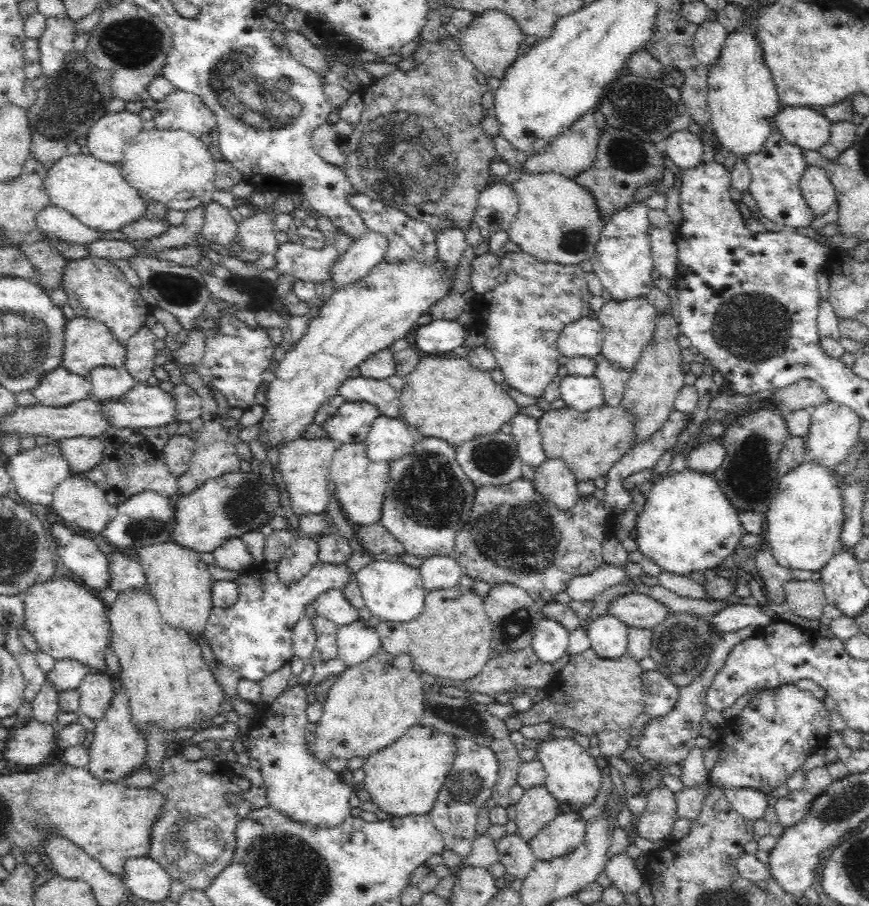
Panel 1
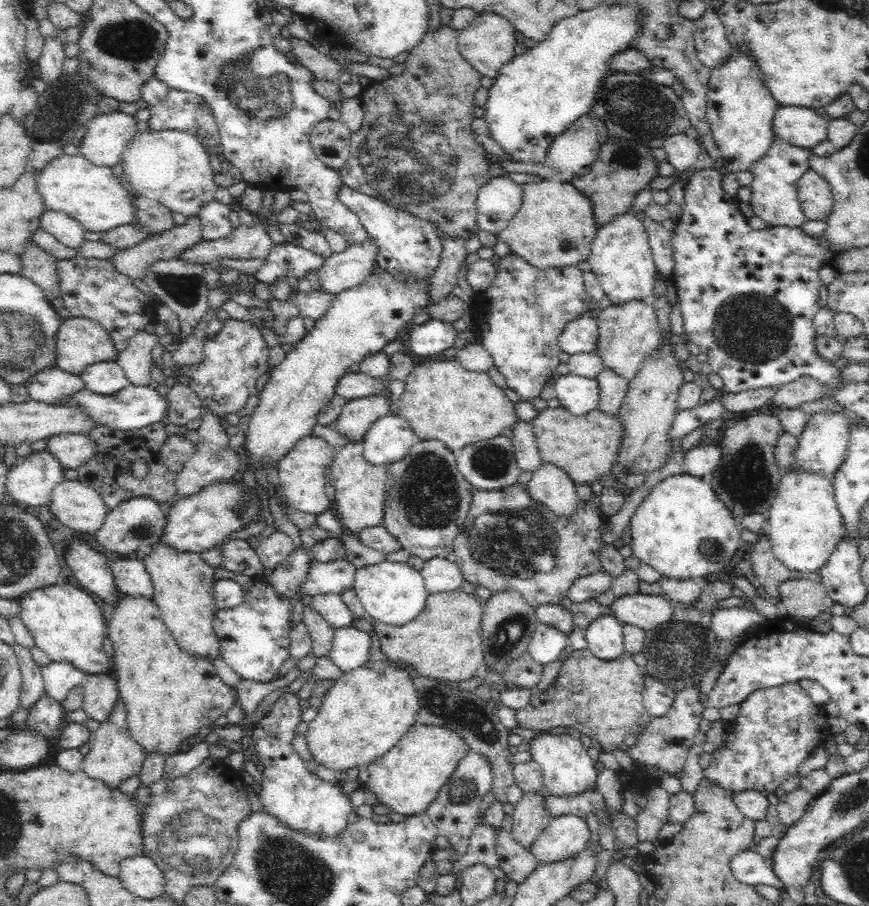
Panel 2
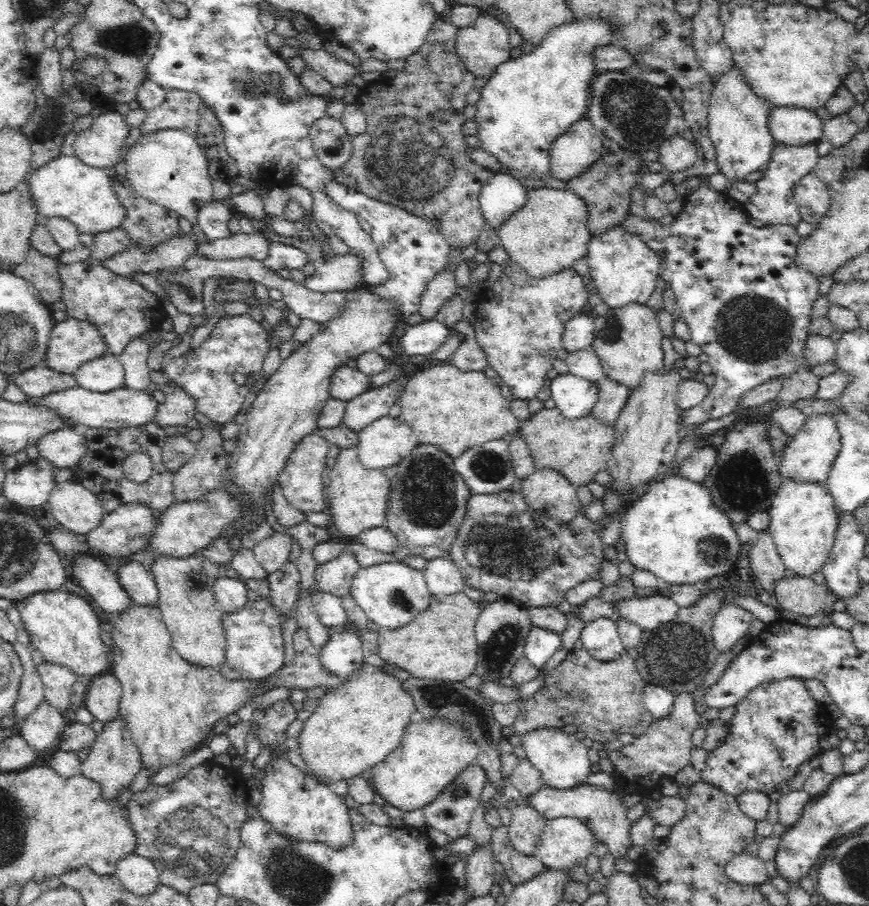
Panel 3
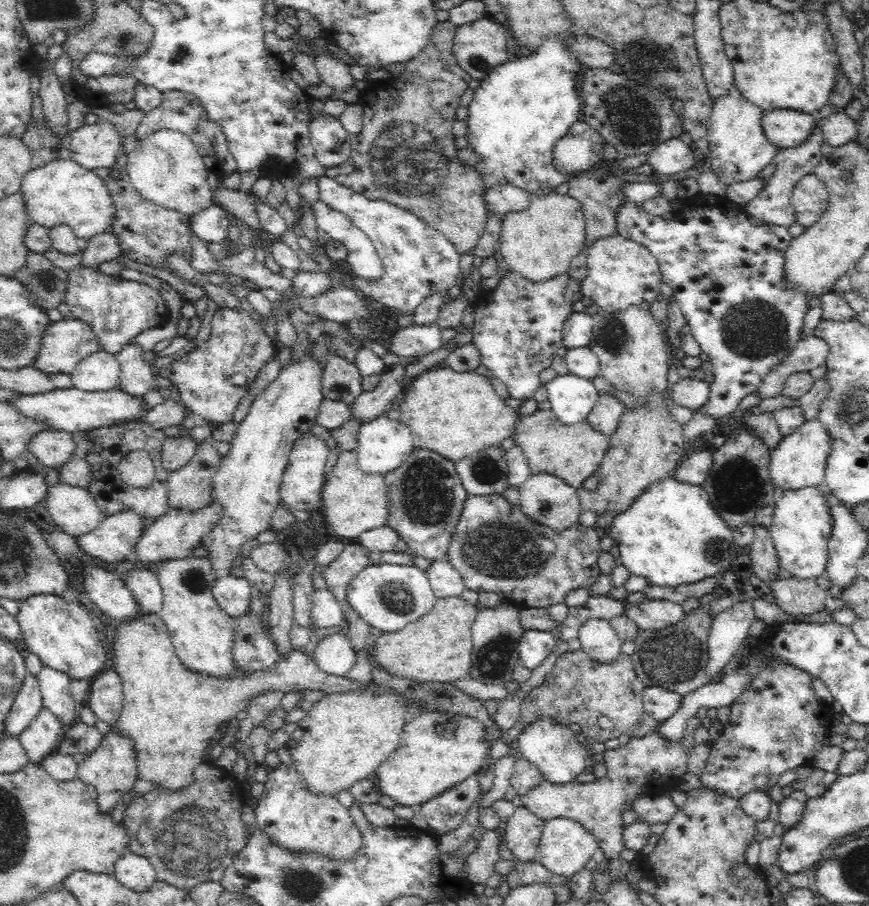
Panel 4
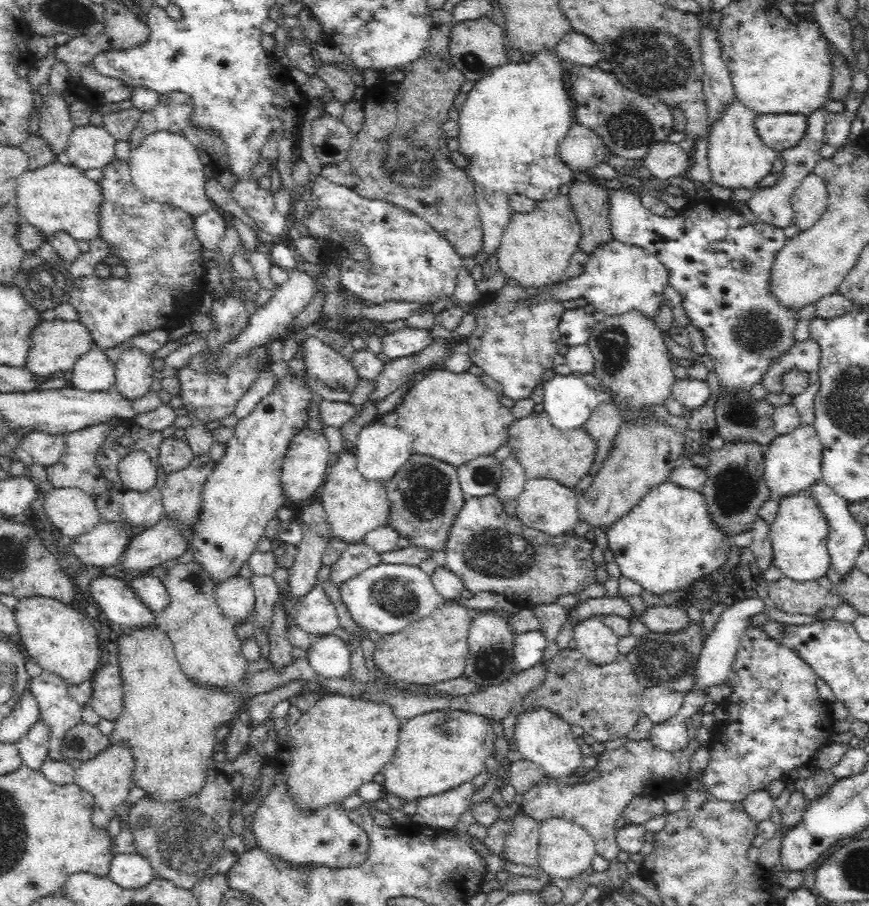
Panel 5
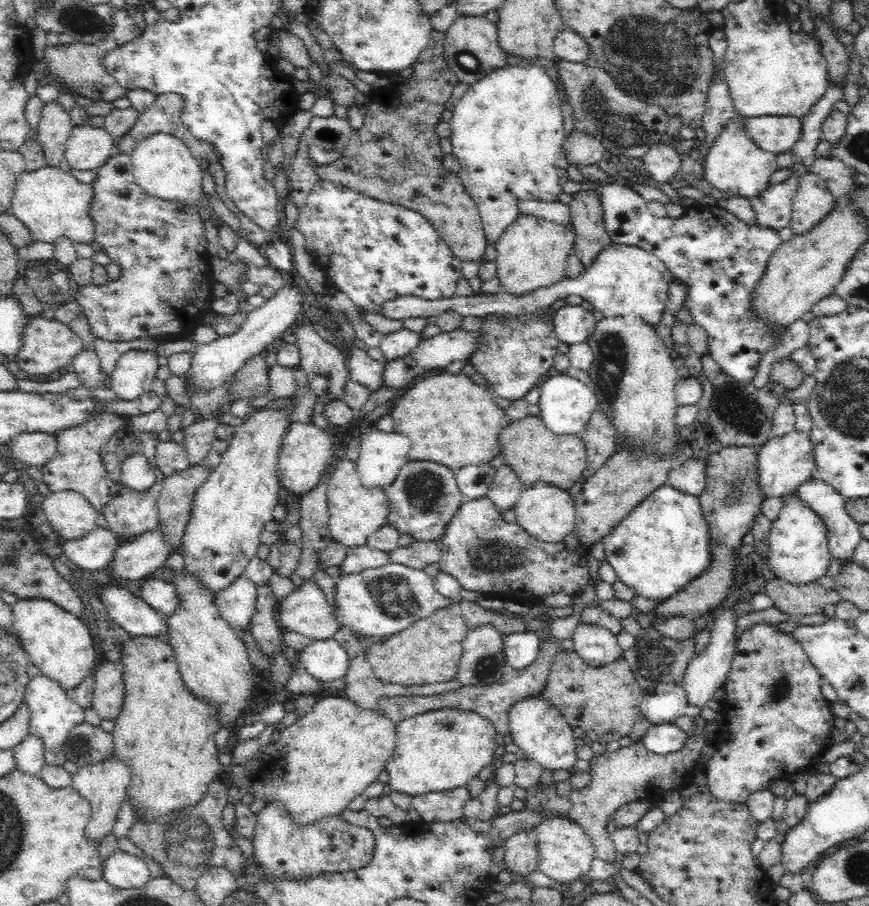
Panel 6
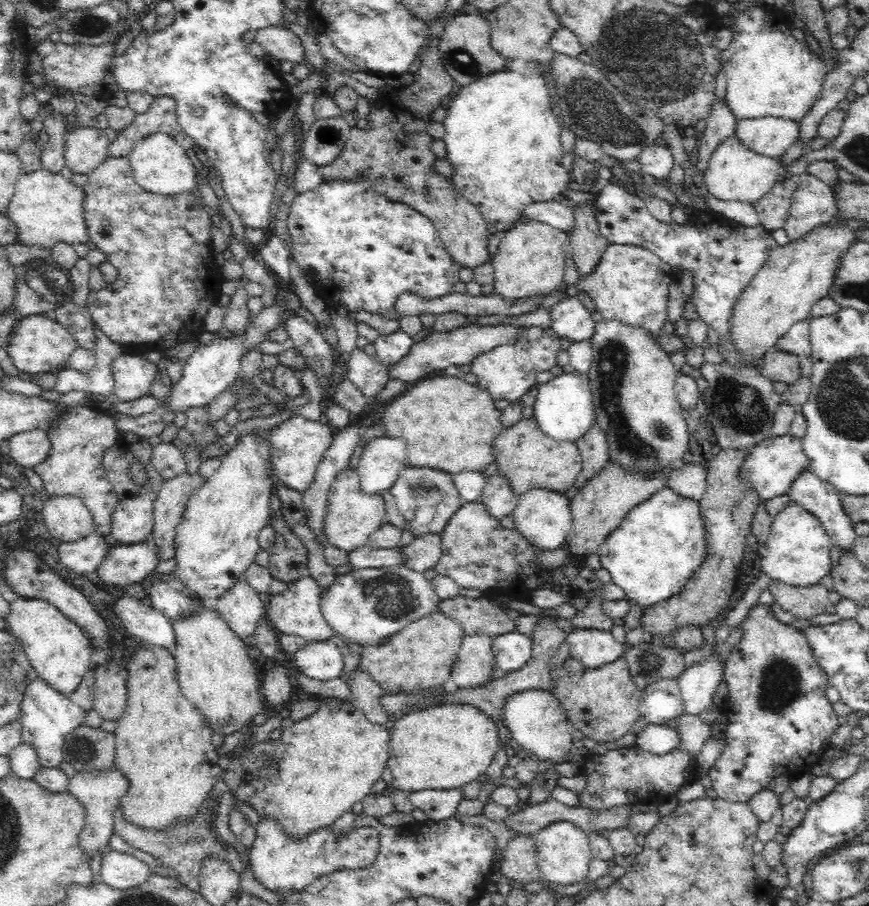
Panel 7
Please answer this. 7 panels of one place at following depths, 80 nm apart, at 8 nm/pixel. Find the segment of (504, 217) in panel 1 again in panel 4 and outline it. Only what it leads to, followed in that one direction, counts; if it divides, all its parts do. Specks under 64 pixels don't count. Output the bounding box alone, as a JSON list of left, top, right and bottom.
[483,183,530,218]

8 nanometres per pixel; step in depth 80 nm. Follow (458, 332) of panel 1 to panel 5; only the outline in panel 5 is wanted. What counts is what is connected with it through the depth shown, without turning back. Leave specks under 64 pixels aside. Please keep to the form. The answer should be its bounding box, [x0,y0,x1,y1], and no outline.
[381,327,434,360]

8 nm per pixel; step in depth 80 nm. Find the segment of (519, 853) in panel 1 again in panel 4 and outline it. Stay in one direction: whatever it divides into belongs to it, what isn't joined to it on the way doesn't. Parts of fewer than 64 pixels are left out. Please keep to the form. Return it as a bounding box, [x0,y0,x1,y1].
[495,819,570,889]

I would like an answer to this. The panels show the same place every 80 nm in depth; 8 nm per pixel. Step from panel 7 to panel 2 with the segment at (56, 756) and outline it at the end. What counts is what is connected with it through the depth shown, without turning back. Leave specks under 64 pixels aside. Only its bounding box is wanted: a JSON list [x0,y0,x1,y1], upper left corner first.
[29,646,86,700]

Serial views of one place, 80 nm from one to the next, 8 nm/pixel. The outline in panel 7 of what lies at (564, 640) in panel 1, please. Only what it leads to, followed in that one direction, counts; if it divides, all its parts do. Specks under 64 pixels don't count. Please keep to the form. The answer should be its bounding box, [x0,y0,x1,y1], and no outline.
[494,631,534,672]

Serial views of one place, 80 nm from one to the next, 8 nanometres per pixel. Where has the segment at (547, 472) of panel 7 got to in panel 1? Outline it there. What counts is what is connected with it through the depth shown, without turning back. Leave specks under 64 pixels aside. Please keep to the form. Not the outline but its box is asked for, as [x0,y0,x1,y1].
[538,403,636,482]

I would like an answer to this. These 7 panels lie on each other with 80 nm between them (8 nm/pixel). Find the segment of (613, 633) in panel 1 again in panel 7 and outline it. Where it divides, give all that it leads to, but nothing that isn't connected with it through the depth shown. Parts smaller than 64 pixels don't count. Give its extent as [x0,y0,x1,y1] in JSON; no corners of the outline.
[565,628,625,669]

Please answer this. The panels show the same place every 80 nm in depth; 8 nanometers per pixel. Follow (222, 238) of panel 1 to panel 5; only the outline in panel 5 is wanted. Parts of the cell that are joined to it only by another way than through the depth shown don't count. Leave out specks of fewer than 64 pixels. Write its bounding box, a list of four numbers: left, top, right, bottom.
[193,206,229,255]

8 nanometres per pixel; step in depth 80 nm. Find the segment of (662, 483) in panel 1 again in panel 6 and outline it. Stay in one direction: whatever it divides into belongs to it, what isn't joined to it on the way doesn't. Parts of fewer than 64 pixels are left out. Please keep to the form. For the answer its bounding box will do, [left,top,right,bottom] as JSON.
[604,483,712,601]

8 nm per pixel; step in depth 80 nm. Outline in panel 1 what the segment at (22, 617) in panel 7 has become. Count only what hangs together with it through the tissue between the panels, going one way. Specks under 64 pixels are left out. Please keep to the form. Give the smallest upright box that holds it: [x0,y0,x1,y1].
[21,574,112,673]

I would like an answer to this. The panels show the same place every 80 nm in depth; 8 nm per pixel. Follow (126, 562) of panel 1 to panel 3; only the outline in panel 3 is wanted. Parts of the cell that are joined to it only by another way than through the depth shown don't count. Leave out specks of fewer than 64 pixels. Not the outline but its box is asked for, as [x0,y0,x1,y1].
[116,558,158,606]

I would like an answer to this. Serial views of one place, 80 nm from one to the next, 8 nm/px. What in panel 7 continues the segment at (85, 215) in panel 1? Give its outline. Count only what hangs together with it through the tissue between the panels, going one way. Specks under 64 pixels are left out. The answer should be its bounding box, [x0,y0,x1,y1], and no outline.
[6,167,90,248]

